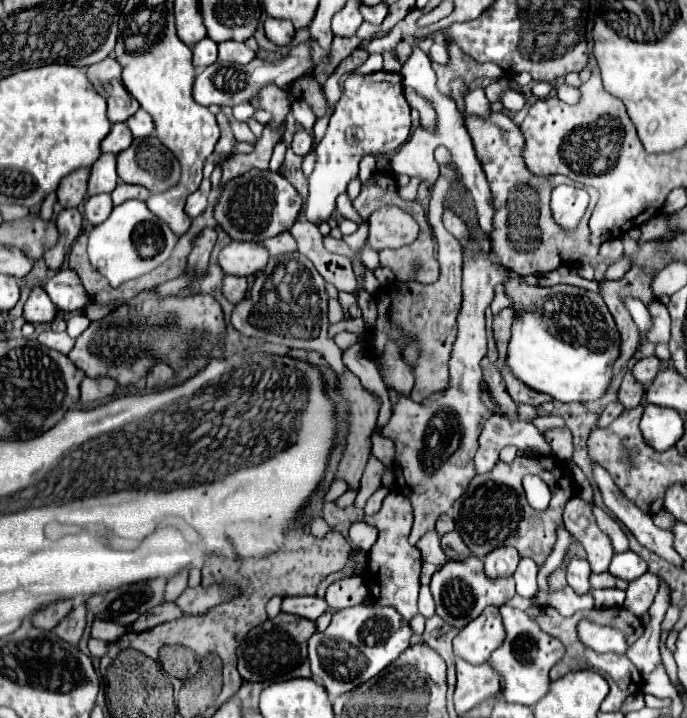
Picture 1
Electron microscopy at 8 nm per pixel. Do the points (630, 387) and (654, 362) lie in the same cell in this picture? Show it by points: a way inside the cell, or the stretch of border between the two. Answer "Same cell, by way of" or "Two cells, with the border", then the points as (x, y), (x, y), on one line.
Two cells, with the border (636, 360), (635, 365), (632, 367), (631, 374), (633, 374), (633, 376), (639, 382), (641, 382), (641, 384), (643, 384), (644, 387), (646, 387)

